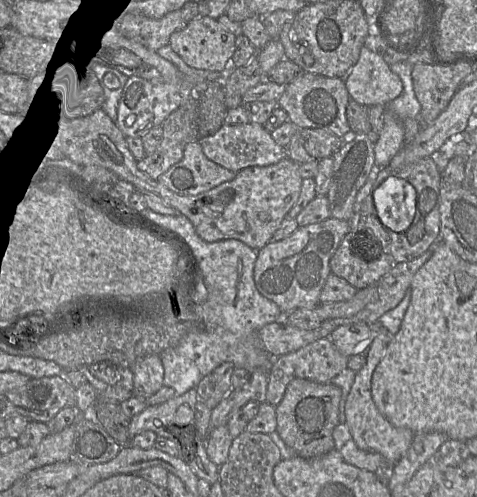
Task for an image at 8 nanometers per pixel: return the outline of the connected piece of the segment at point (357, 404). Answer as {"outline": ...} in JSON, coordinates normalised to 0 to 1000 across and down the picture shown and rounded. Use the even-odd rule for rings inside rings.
{"outline":[[[797,670],[776,692],[767,732],[746,751],[740,775],[725,803],[725,851],[748,897],[763,907],[797,913],[818,936],[828,936],[857,903],[870,873],[853,861],[822,855],[792,825],[778,791],[780,755],[805,718],[824,674]]]}

